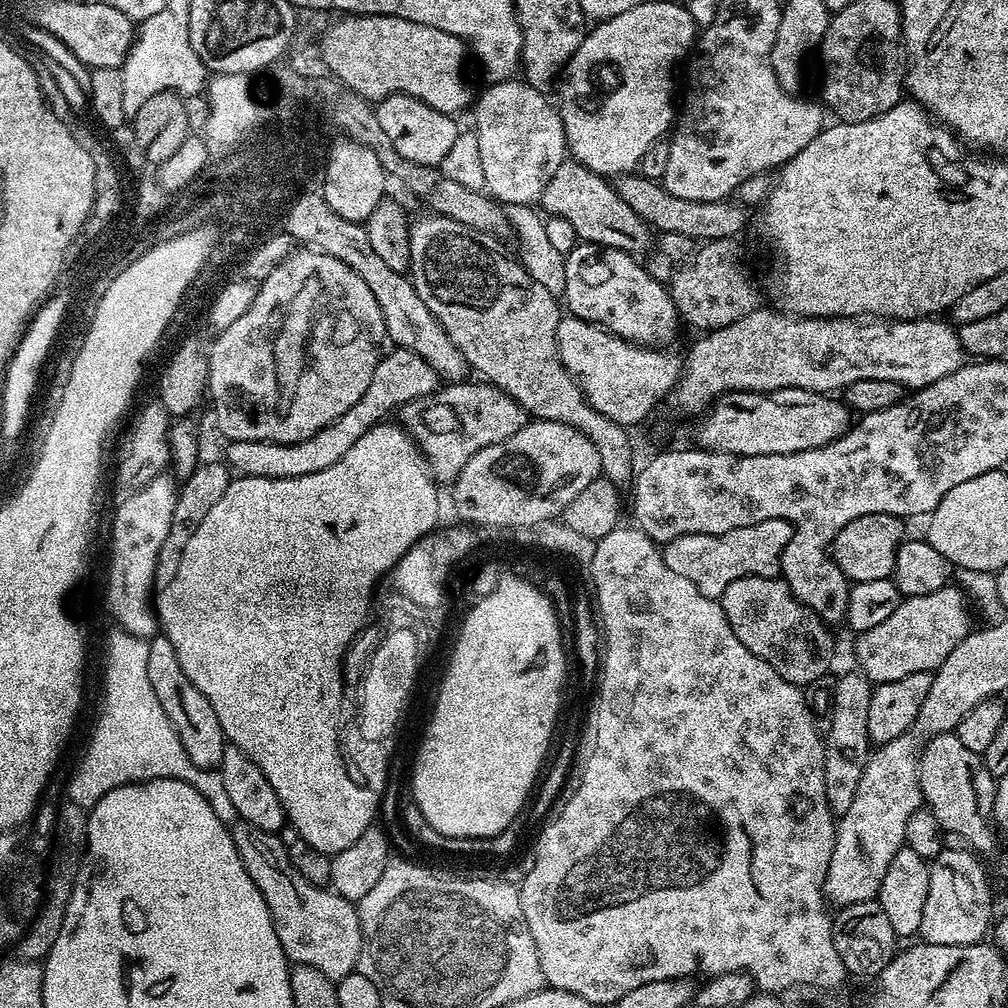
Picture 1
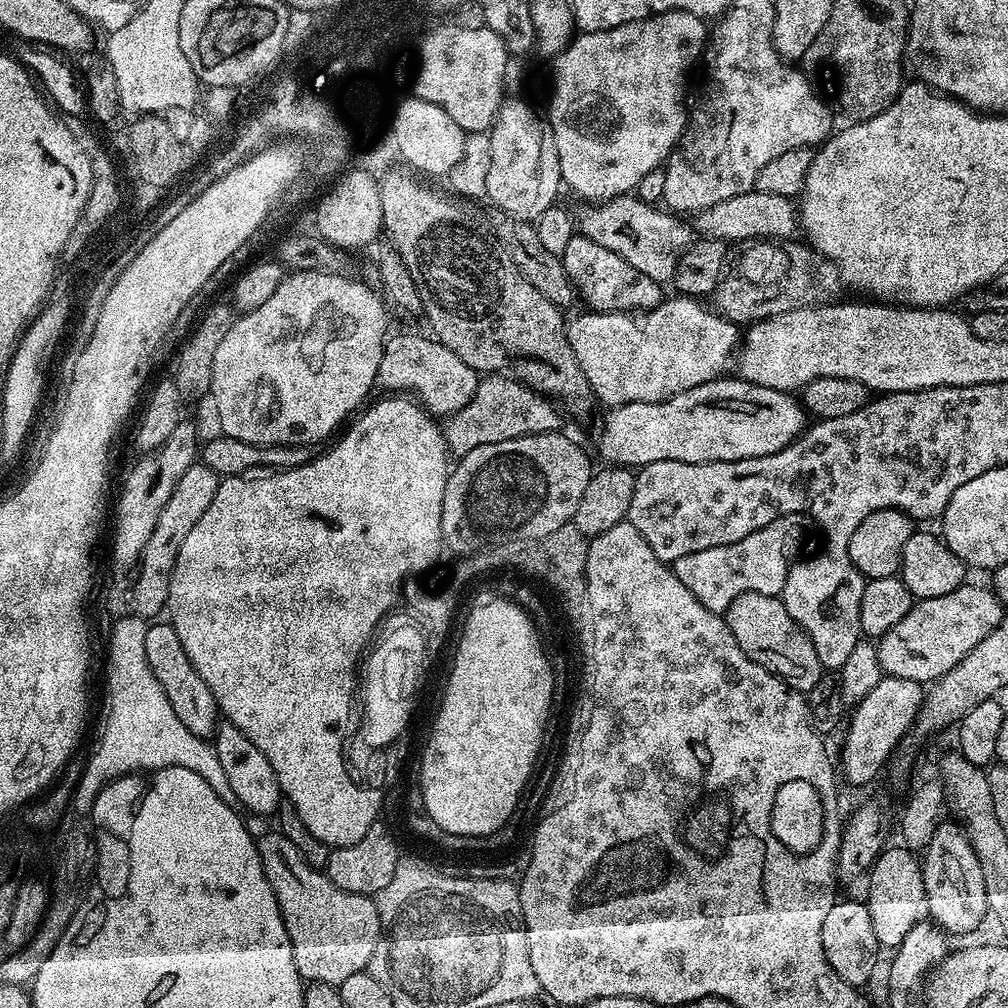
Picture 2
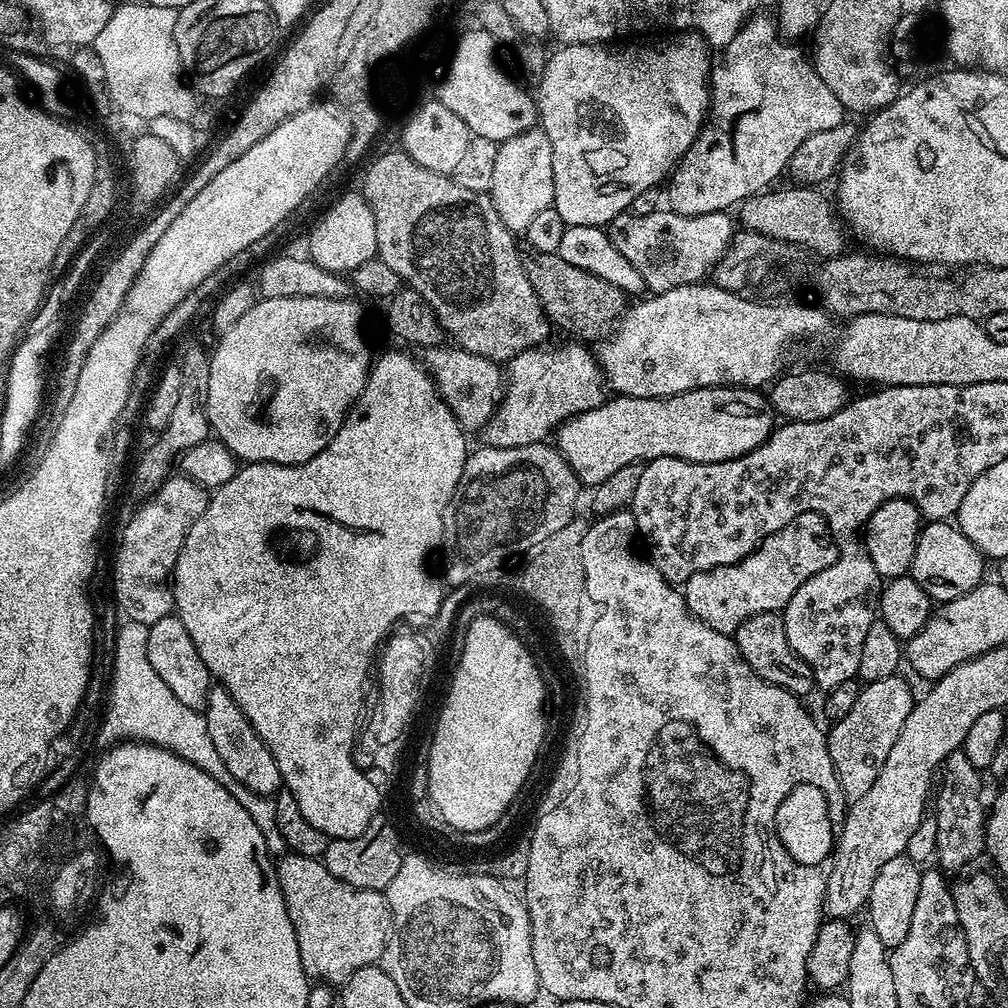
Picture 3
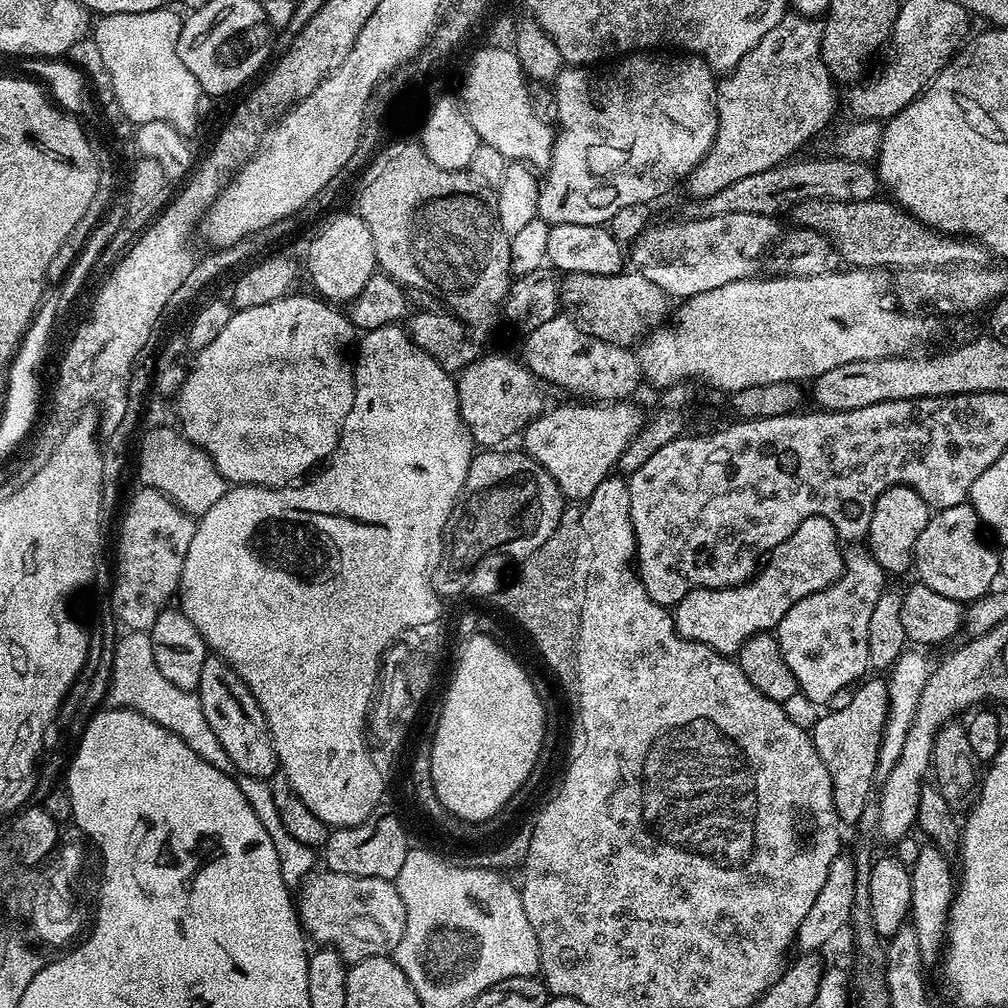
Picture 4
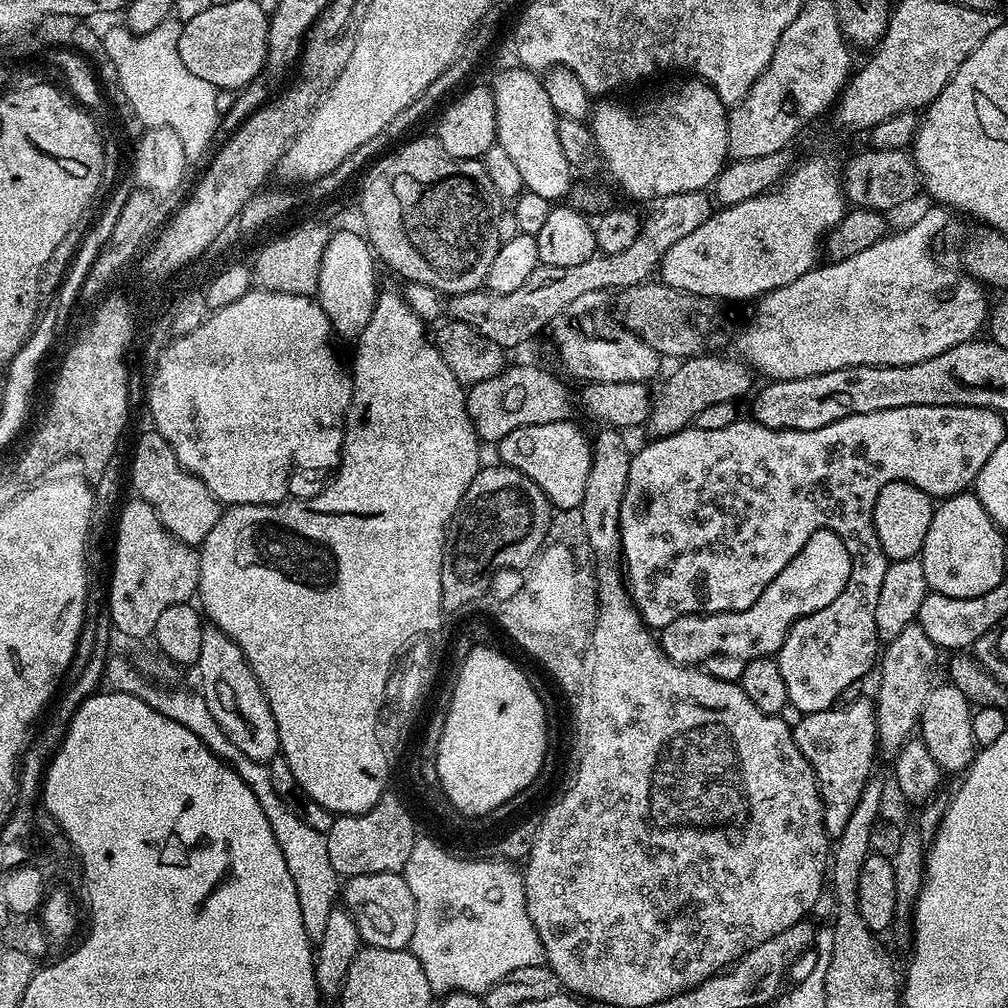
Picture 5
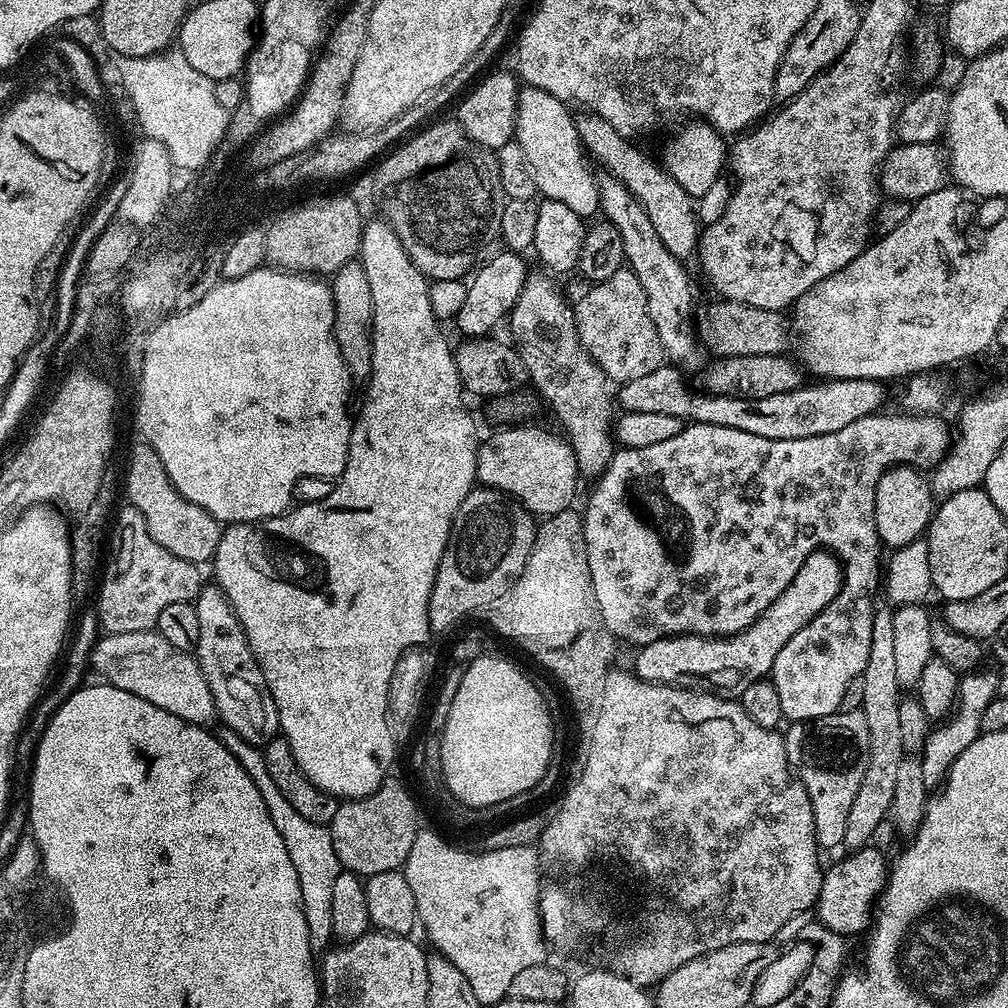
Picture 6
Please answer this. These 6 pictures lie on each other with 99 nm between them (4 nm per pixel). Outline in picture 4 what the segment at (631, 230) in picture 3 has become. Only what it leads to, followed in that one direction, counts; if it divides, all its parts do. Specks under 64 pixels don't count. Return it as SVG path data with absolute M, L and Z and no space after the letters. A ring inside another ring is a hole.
M718 214L709 220L689 220L687 218L679 218L680 220L672 220L669 224L653 223L647 230L643 232L638 239L634 241L630 248L630 260L634 263L635 271L642 274L642 278L647 278L649 282L654 282L654 286L658 286L658 290L662 290L670 298L687 298L694 294L706 294L708 290L718 290L720 286L726 286L728 282L735 280L747 280L757 275L756 267L761 267L762 261L769 255L770 249L775 245L776 241L781 239L779 219L776 216L759 216L758 214Z

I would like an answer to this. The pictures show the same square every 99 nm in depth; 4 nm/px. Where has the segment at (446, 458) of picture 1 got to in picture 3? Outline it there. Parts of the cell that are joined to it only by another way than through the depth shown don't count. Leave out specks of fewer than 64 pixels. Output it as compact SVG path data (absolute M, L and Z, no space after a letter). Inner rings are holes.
M548 342L539 348L531 348L507 361L507 384L504 397L482 429L483 443L487 447L513 448L545 443L565 420L570 420L586 410L594 410L599 404L604 403L606 399L604 371L600 369L600 361L596 359L593 349L580 342L552 343Z

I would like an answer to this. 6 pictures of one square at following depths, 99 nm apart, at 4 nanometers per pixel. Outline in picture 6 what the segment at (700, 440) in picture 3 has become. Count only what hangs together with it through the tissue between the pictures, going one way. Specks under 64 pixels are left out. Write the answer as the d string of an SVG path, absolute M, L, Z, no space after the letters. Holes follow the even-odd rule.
M504 426L500 432L492 432L488 437L479 441L476 450L476 478L485 488L494 488L511 496L516 503L521 504L527 512L537 518L547 518L567 512L573 507L572 499L576 496L576 459L572 445L563 435L555 436L552 432L542 432L538 428L524 428L528 426Z

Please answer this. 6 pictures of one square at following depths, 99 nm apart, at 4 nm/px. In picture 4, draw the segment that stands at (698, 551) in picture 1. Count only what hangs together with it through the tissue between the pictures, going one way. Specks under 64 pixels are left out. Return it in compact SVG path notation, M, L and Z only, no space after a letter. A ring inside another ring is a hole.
M806 518L777 548L767 553L768 561L751 580L737 588L699 588L674 605L676 633L682 638L702 642L716 652L731 657L759 632L779 629L786 610L802 598L822 592L837 580L846 567L840 536L826 518Z

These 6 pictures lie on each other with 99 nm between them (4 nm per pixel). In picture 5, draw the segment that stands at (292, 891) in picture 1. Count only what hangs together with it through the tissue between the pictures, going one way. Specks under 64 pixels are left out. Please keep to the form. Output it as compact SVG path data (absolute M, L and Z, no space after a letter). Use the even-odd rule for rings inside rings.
M386 872L356 875L345 881L342 900L355 919L360 939L367 947L378 949L402 949L411 945L416 921L416 903L410 886L406 886L403 873Z

